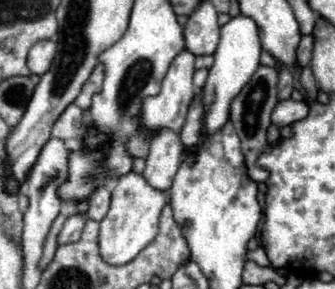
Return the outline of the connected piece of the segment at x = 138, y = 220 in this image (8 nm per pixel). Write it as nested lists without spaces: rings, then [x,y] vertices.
[[[128,172],[118,178],[114,190],[112,190],[112,204],[106,214],[106,218],[100,222],[100,236],[98,236],[98,246],[100,246],[100,258],[106,264],[112,266],[124,266],[130,260],[138,256],[142,248],[146,248],[156,232],[158,232],[158,218],[168,202],[168,194],[154,190],[142,174]]]

